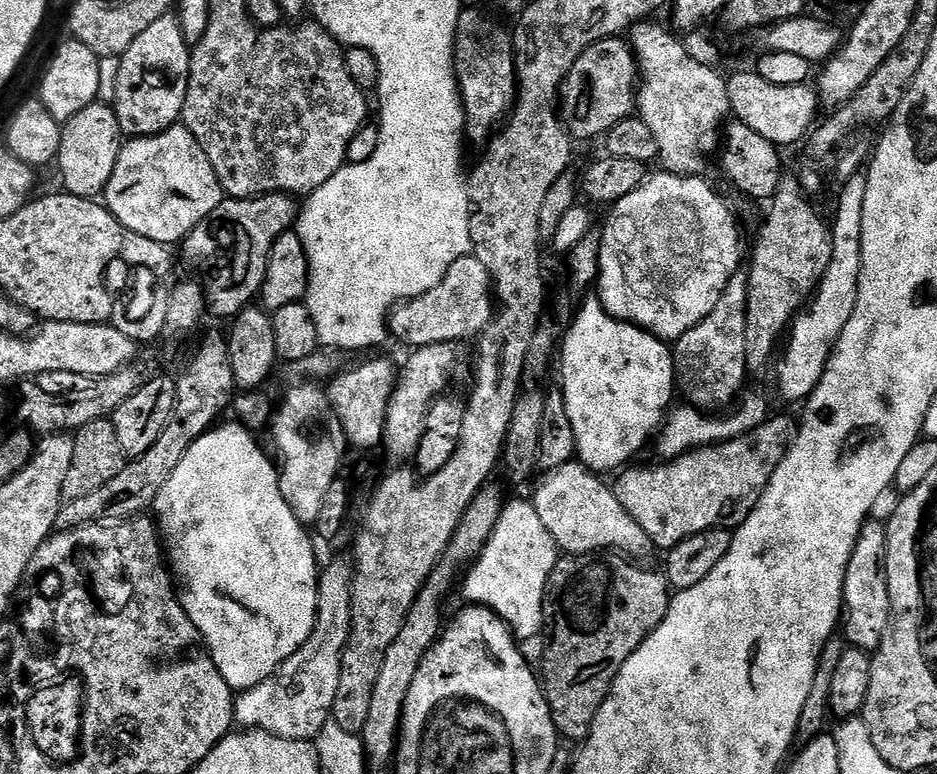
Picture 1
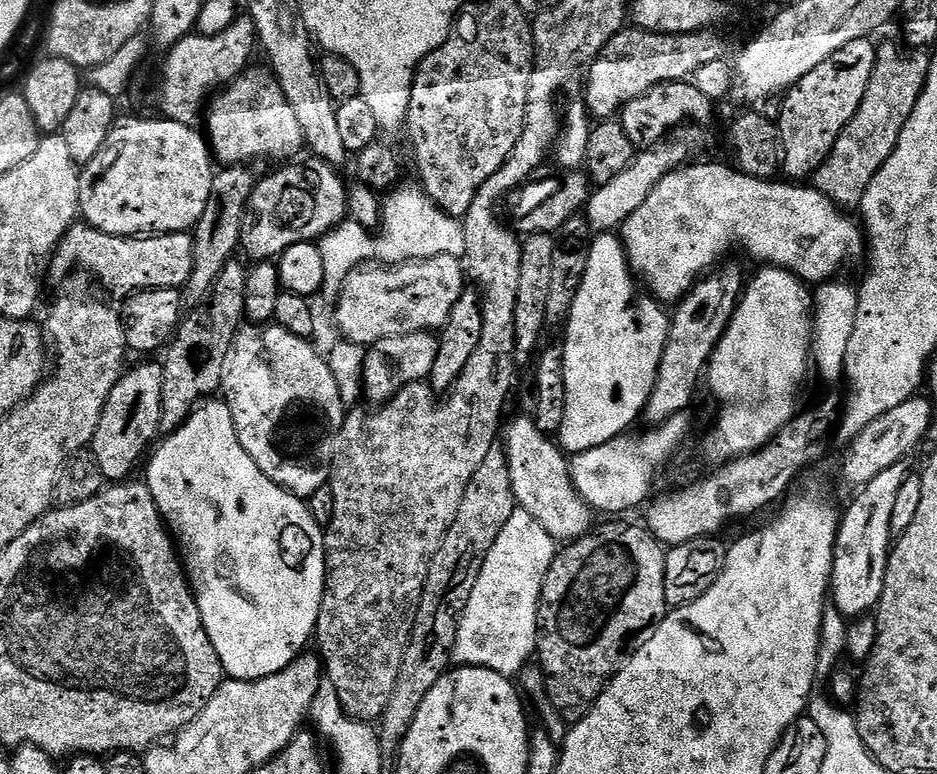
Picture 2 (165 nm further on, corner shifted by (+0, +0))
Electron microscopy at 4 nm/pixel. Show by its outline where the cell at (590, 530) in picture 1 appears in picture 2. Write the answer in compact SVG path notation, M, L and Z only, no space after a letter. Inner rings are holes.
M529 415L514 419L509 426L507 423L505 434L504 449L517 507L526 510L557 543L568 544L588 535L594 526L594 512L573 486L571 465L563 449L540 432Z

